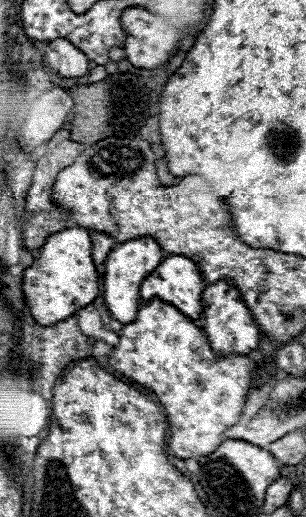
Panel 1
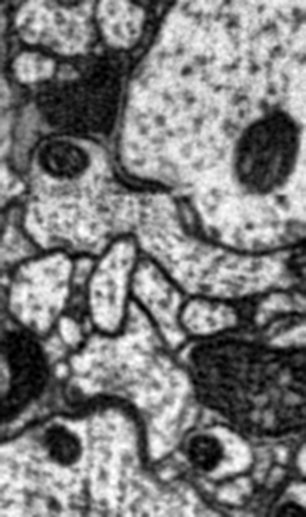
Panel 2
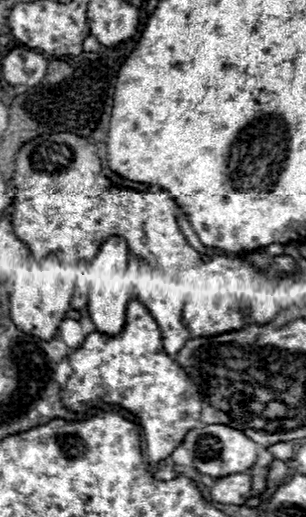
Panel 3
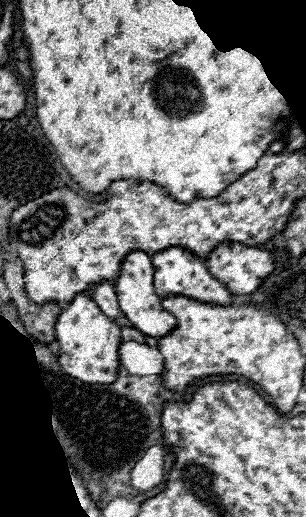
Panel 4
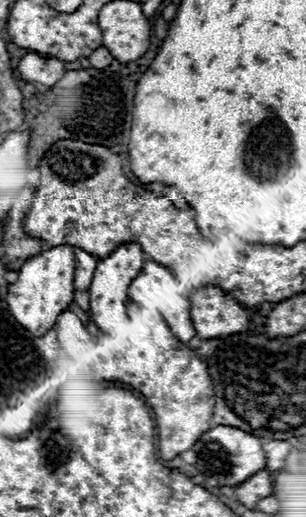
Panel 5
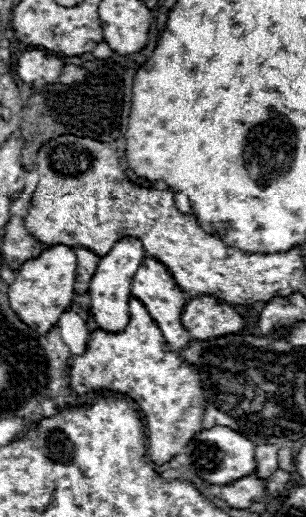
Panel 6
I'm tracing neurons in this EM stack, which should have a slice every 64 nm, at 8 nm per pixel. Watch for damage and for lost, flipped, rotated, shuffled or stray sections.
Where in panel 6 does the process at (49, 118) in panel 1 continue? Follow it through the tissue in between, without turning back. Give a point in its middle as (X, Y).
(9, 176)

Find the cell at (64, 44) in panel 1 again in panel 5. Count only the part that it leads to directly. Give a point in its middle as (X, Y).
(50, 71)

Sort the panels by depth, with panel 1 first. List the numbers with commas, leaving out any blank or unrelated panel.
1, 4, 5, 6, 2, 3

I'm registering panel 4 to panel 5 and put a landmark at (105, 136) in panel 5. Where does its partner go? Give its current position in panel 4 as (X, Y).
(40, 187)

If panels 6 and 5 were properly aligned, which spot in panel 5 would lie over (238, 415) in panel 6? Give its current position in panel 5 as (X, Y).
(242, 411)

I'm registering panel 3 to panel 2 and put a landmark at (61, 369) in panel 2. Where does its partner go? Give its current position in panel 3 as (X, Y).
(65, 369)

